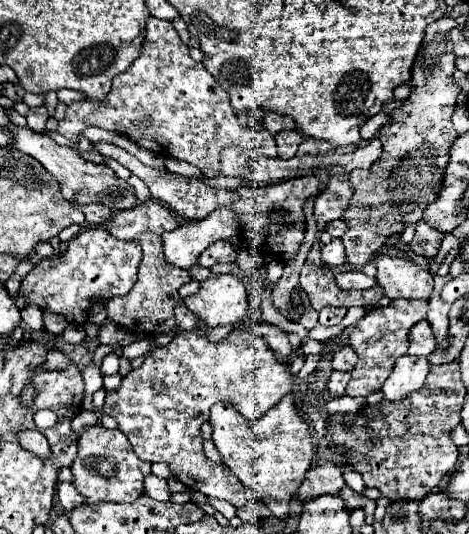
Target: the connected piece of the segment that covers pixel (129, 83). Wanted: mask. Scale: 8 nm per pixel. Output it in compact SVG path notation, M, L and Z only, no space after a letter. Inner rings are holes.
M149 17L147 23L147 39L145 39L145 49L139 59L135 59L133 67L129 71L117 75L113 79L113 87L109 95L103 101L93 101L85 99L79 103L71 103L67 107L67 115L63 121L59 121L59 133L67 137L69 141L77 141L81 137L81 131L87 125L97 125L107 131L121 133L135 141L141 147L147 147L159 157L173 157L173 159L183 159L195 167L201 169L203 175L207 177L217 177L219 175L219 161L221 161L221 151L225 147L245 147L253 149L265 157L275 159L277 157L277 145L275 139L269 131L265 131L261 119L265 111L263 109L235 109L229 101L229 93L215 81L211 73L201 63L195 63L189 55L189 47L179 39L175 27L171 21L163 21L157 17Z

